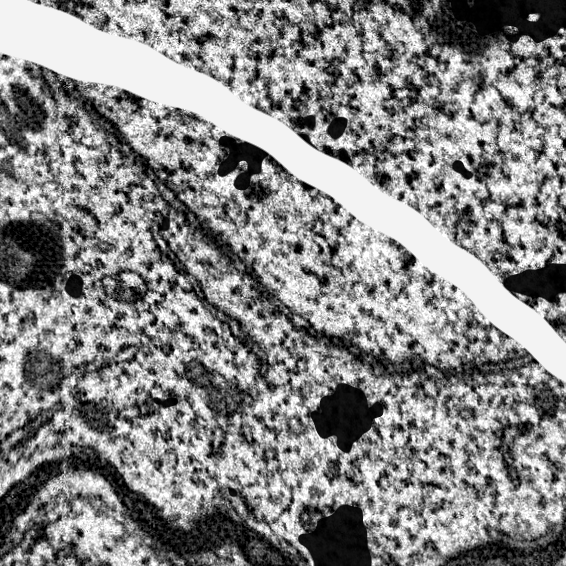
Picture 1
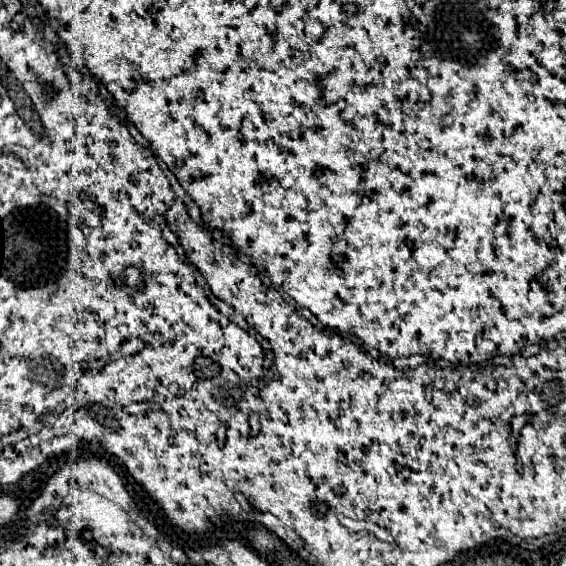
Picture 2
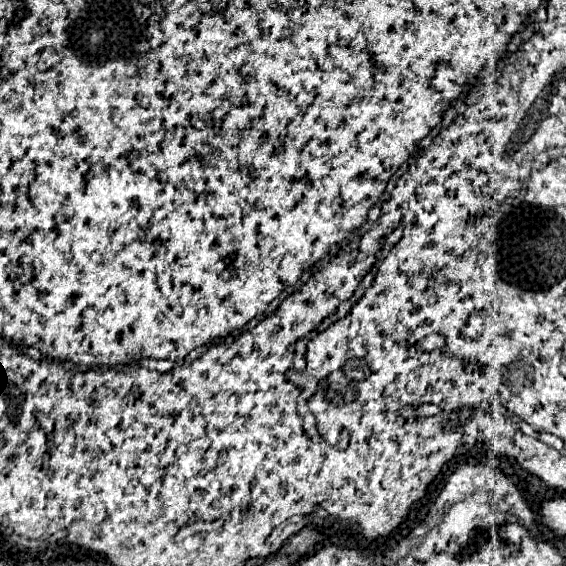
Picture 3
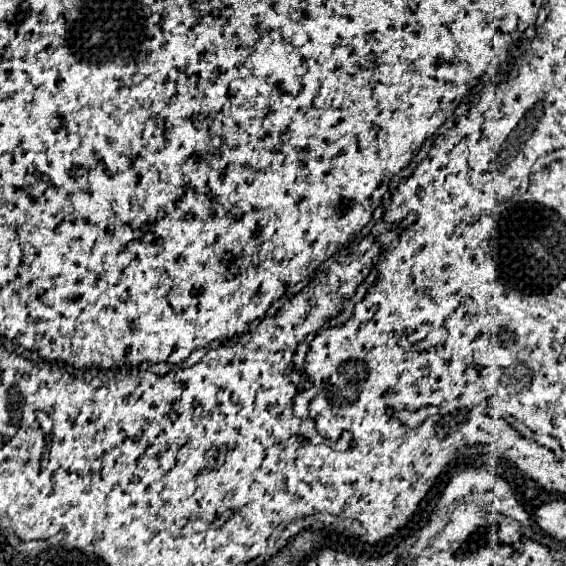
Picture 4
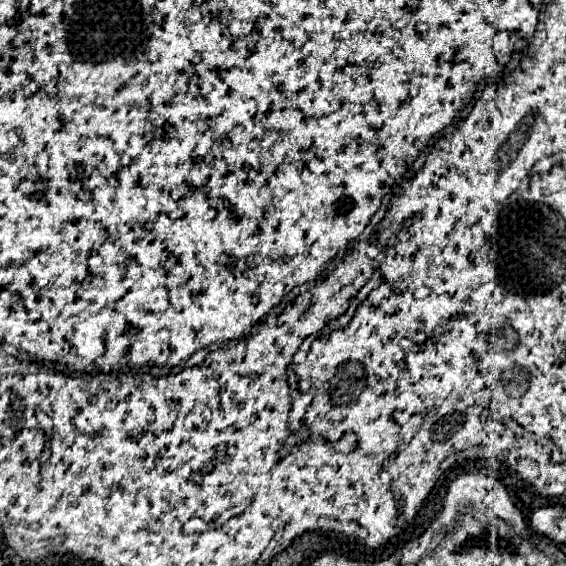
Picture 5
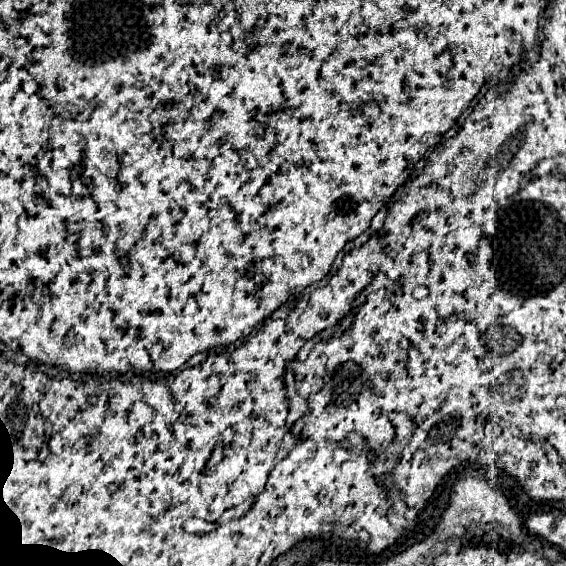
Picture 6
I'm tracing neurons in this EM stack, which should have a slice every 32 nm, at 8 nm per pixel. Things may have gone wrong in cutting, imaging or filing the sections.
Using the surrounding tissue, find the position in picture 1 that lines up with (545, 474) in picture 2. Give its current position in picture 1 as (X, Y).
(541, 481)

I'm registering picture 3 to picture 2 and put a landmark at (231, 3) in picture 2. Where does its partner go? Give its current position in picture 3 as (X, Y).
(334, 3)

